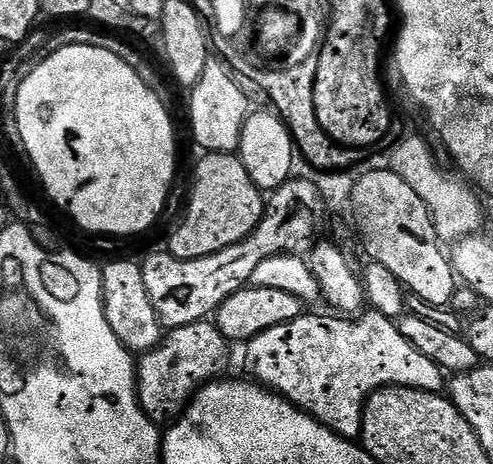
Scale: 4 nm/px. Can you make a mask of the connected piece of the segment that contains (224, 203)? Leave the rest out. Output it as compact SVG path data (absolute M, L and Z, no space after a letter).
M211 153L204 157L197 166L197 179L189 198L189 215L170 236L167 246L168 253L183 260L211 256L211 252L242 242L256 228L267 209L262 190L253 183L251 176L247 176L247 168L240 157Z

